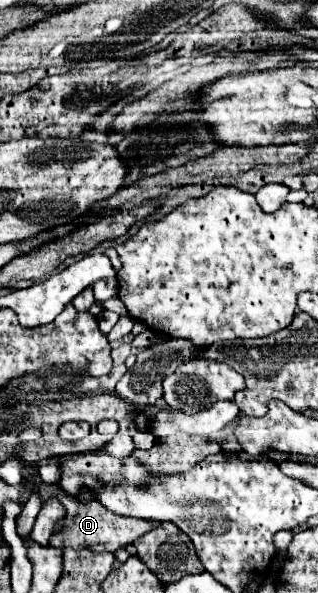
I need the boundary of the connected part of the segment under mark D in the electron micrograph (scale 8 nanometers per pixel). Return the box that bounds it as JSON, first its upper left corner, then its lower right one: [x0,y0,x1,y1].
[49,493,159,551]

